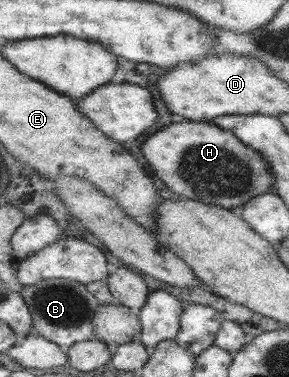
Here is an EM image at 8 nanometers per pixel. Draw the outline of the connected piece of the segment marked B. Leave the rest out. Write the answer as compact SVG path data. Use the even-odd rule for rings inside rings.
M50 278L20 290L32 311L34 332L58 344L68 352L74 344L85 340L97 340L94 318L102 302L86 284L68 278Z

